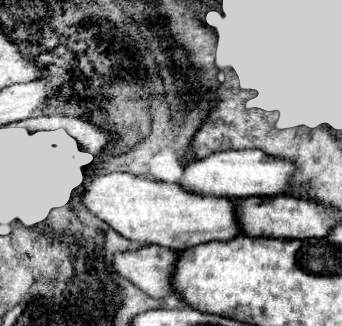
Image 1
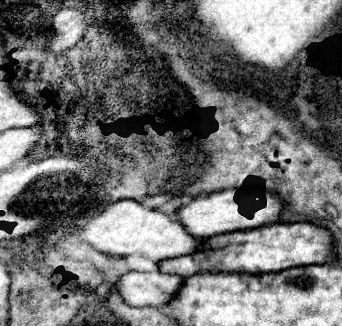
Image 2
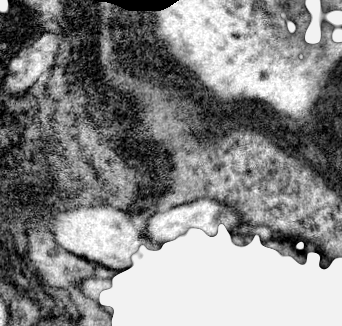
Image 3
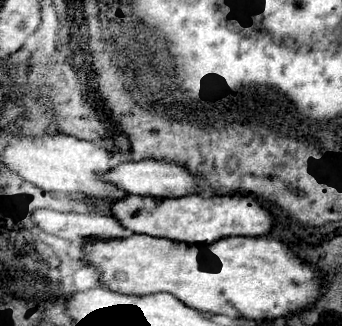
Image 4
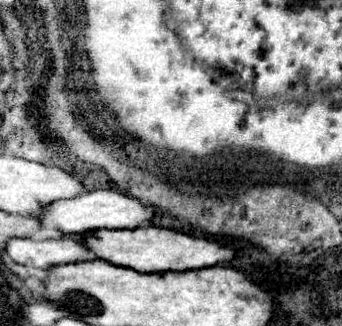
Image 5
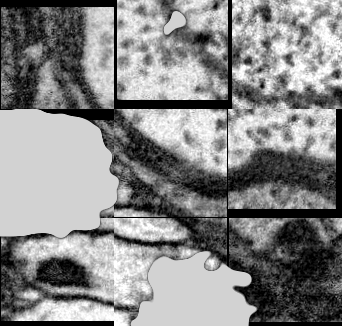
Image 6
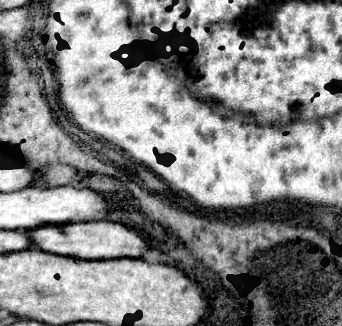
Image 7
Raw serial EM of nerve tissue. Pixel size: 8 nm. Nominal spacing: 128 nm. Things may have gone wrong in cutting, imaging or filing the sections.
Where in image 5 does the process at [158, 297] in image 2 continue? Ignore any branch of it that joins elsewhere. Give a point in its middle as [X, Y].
[44, 255]

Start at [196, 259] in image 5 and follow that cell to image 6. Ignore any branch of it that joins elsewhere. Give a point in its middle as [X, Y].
[149, 227]

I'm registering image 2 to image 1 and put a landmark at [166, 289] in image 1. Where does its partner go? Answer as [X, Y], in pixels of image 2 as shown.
[194, 317]

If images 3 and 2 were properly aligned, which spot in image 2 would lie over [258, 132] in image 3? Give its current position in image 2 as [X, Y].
[262, 126]

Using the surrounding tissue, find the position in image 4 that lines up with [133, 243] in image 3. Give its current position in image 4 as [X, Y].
[130, 187]

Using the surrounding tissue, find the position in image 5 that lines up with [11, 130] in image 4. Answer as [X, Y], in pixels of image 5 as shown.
[0, 166]

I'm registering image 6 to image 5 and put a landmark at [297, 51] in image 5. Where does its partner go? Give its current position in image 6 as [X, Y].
[311, 33]

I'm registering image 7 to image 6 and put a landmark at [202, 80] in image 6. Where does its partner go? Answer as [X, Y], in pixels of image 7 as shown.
[194, 103]

